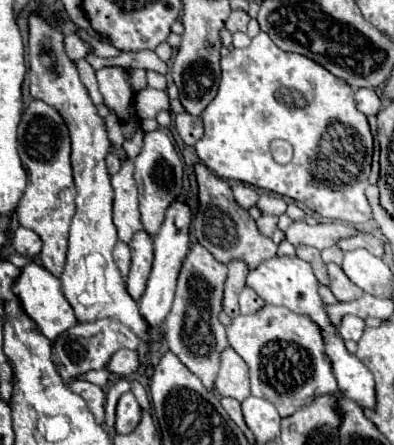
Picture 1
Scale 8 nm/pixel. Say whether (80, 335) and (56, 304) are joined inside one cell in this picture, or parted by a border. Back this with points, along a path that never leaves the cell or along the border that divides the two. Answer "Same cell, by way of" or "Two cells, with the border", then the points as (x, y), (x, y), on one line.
Two cells, with the border (53, 342), (54, 339), (57, 339), (60, 335), (63, 335), (65, 332), (68, 332), (68, 329), (75, 327), (79, 323)

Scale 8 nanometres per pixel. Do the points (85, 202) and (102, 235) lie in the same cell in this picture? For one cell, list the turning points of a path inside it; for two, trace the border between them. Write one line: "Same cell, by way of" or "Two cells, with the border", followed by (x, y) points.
Same cell, by way of (104, 217)

